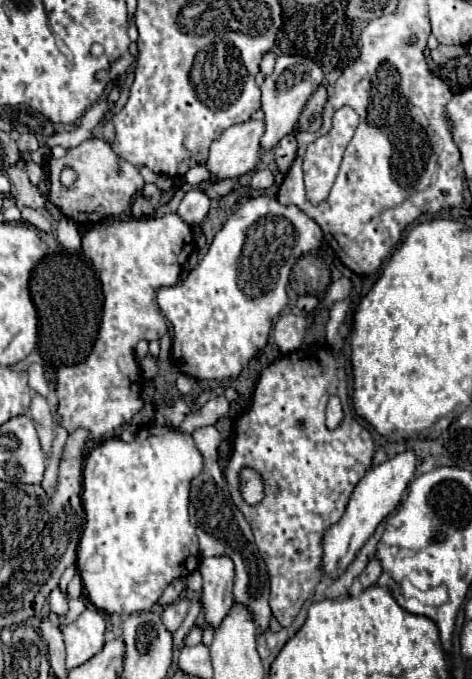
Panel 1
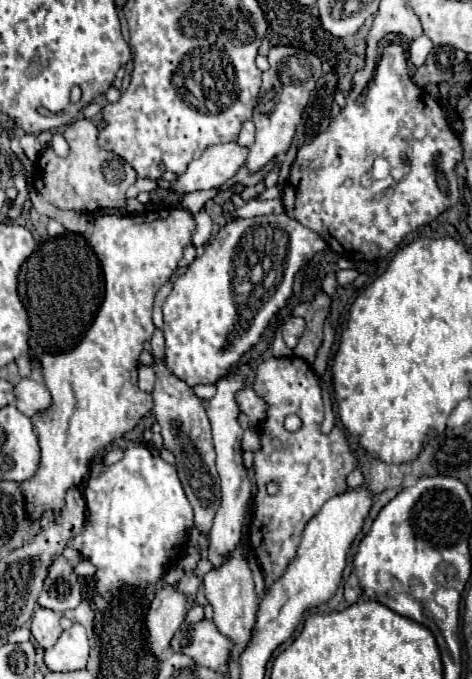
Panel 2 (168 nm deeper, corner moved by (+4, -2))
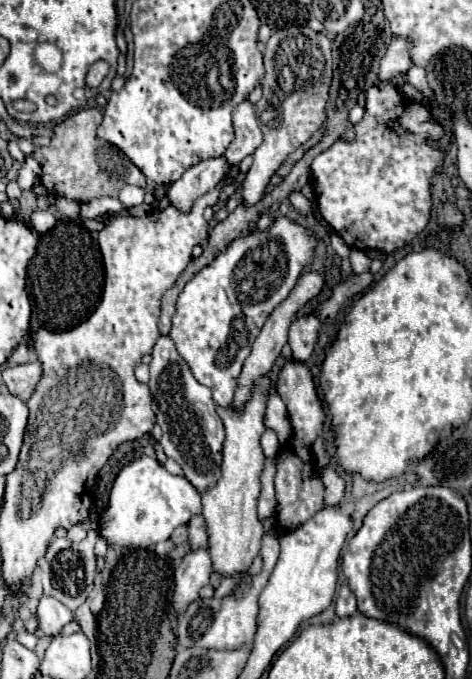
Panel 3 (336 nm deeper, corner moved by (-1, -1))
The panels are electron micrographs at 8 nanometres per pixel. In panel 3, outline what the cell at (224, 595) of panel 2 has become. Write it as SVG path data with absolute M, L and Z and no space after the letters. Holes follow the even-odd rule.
M268 377L258 379L252 391L252 399L242 413L234 413L226 407L216 409L226 429L226 441L222 449L224 453L222 479L202 495L202 515L206 521L212 567L220 579L248 573L254 557L260 553L264 527L256 517L256 499L260 495L260 471L264 461L264 453L260 449L260 437L266 431L264 409L266 409L268 385L270 385Z

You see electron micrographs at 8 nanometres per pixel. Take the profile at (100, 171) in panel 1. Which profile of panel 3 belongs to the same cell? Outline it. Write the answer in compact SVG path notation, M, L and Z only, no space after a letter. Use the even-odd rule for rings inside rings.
M82 109L54 127L54 137L48 147L40 147L34 157L42 165L42 185L50 195L64 197L76 203L88 203L94 197L118 197L124 185L146 187L142 171L114 145L96 135L102 123L98 109Z

